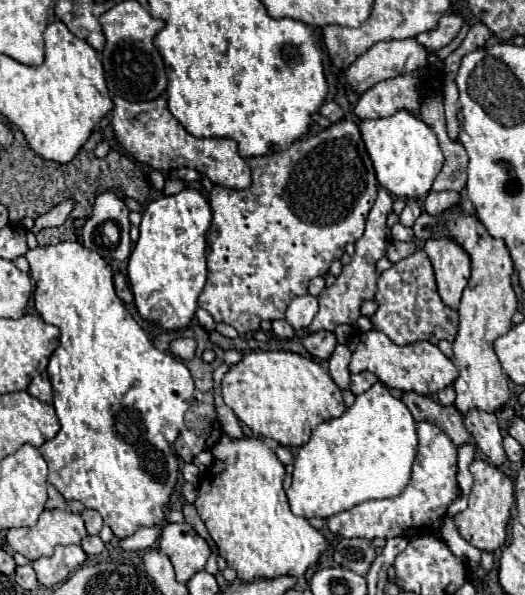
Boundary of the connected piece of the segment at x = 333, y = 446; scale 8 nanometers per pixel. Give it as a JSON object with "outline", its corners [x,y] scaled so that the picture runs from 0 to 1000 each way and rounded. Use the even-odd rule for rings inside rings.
{"outline":[[[718,642],[699,659],[676,669],[676,679],[657,689],[650,703],[611,709],[585,746],[573,750],[562,766],[558,813],[547,824],[554,861],[577,871],[627,871],[695,840],[726,840],[756,834],[783,803],[783,780],[794,763],[794,723],[779,686],[741,662],[741,655]]]}

